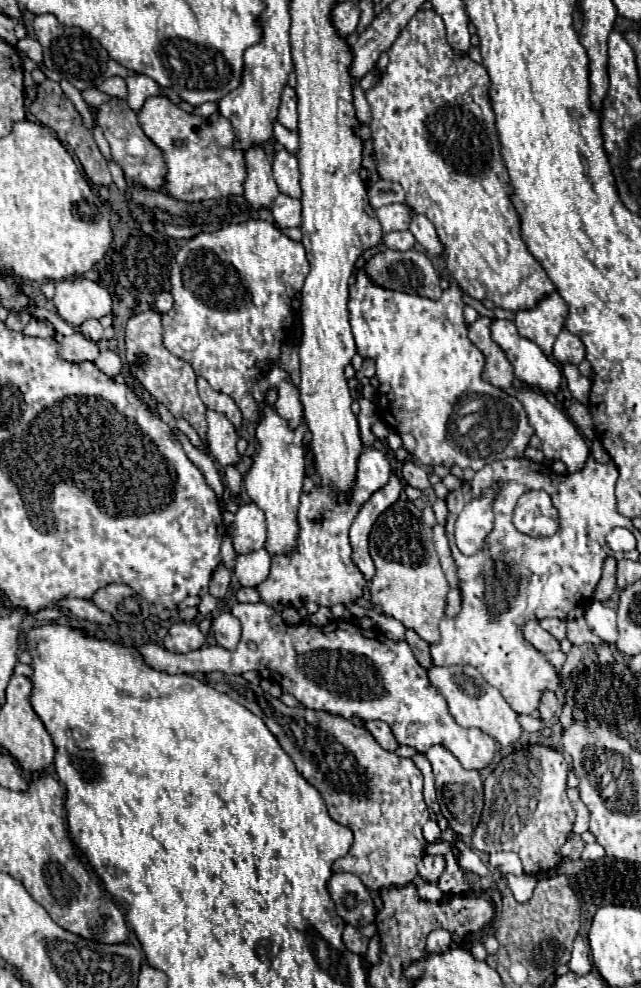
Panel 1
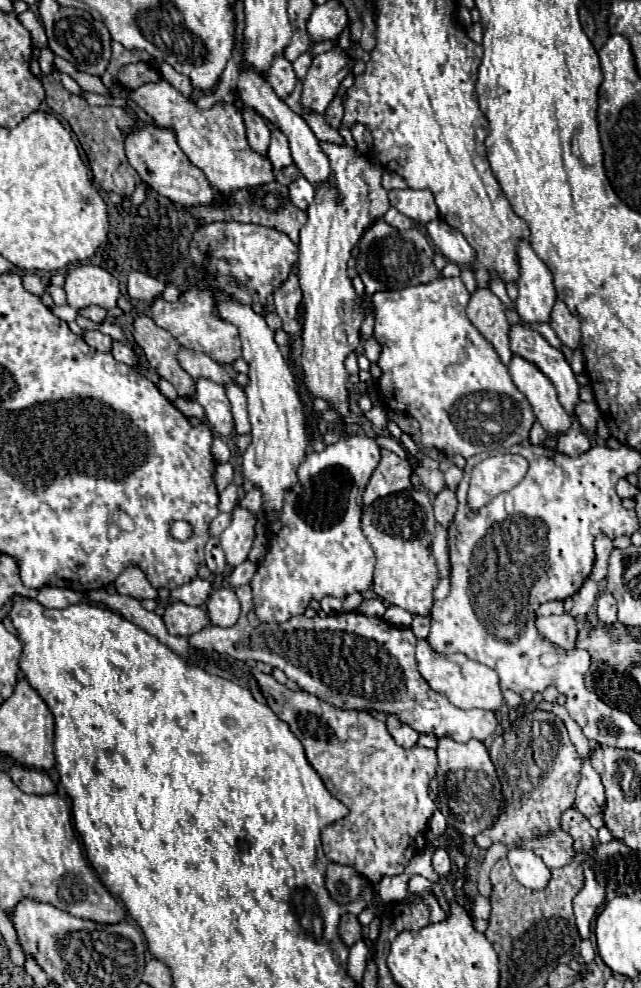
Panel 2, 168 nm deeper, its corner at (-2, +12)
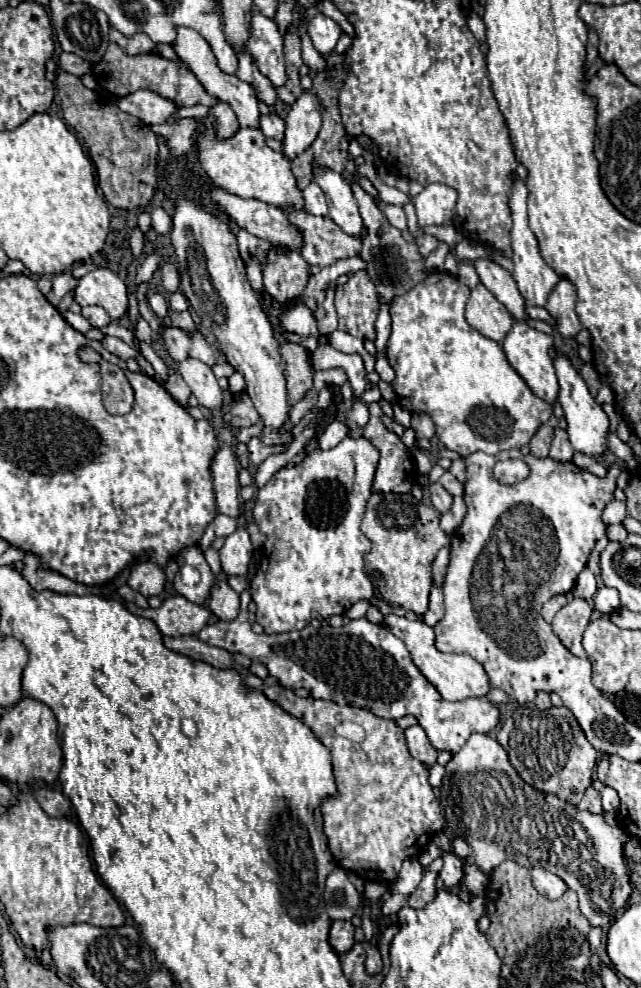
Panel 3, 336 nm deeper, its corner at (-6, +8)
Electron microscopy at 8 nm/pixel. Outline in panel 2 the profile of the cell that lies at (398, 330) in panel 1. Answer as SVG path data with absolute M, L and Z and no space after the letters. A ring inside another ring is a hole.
M436 278L428 284L408 286L396 292L378 292L372 298L366 296L366 312L370 312L370 304L376 312L374 336L382 346L382 354L378 366L382 368L380 392L386 398L388 408L410 414L420 422L422 444L426 448L434 446L446 456L460 454L470 458L480 452L488 452L494 448L510 448L528 438L528 430L532 426L534 412L526 396L512 382L508 368L498 358L492 344L476 330L476 326L466 316L466 304L470 294L460 278ZM486 392L486 414L478 410L478 402L482 402L482 394Z

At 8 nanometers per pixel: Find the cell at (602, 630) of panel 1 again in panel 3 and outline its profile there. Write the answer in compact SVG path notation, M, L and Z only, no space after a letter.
M602 586L596 596L594 596L594 608L602 614L612 614L614 610L620 608L620 598L618 598L618 592L614 588L608 588L608 586Z

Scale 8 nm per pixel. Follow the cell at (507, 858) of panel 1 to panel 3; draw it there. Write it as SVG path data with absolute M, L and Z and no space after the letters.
M530 868L530 878L532 878L532 886L550 900L560 898L566 892L566 884L552 872L544 870L544 868Z

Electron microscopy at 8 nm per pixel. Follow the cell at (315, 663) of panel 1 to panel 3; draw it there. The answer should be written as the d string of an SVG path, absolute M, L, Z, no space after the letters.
M244 590L240 594L240 614L232 622L214 622L208 624L206 628L200 630L198 638L206 644L224 648L232 654L244 654L252 658L254 662L260 662L268 668L268 672L278 678L278 682L286 688L306 688L312 698L320 700L332 700L340 706L358 706L374 712L380 718L390 718L398 720L402 716L414 716L418 724L424 728L428 740L436 750L448 750L448 752L458 752L470 734L480 732L480 734L490 734L498 726L498 708L488 700L488 698L472 698L472 700L462 700L462 702L446 702L438 694L438 690L422 676L422 672L416 668L412 662L412 656L406 648L406 644L396 638L384 624L372 624L366 618L350 620L348 624L340 628L332 628L328 624L320 626L320 630L306 626L302 630L292 630L284 634L254 634L252 626L248 622L248 604L250 604L250 592Z

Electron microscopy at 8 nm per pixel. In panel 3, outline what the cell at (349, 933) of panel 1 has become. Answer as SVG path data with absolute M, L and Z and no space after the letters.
M334 920L332 922L330 944L338 954L344 954L354 946L354 926L350 920Z

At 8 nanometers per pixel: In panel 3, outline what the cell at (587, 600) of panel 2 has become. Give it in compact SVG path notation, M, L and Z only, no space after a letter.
M588 568L580 572L572 594L574 594L574 596L580 596L580 598L584 598L584 600L592 600L592 596L596 594L596 578L594 578L594 574L592 574Z

